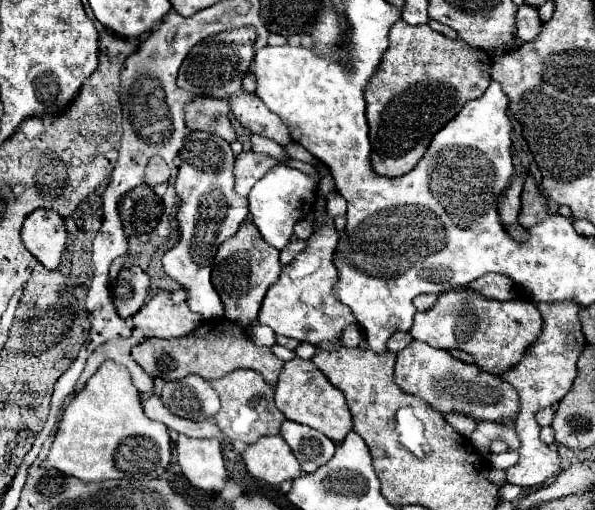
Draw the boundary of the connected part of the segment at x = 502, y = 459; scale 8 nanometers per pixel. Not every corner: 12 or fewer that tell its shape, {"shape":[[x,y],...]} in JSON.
{"shape":[[517,452],[491,454],[491,466],[507,470],[517,462]]}

